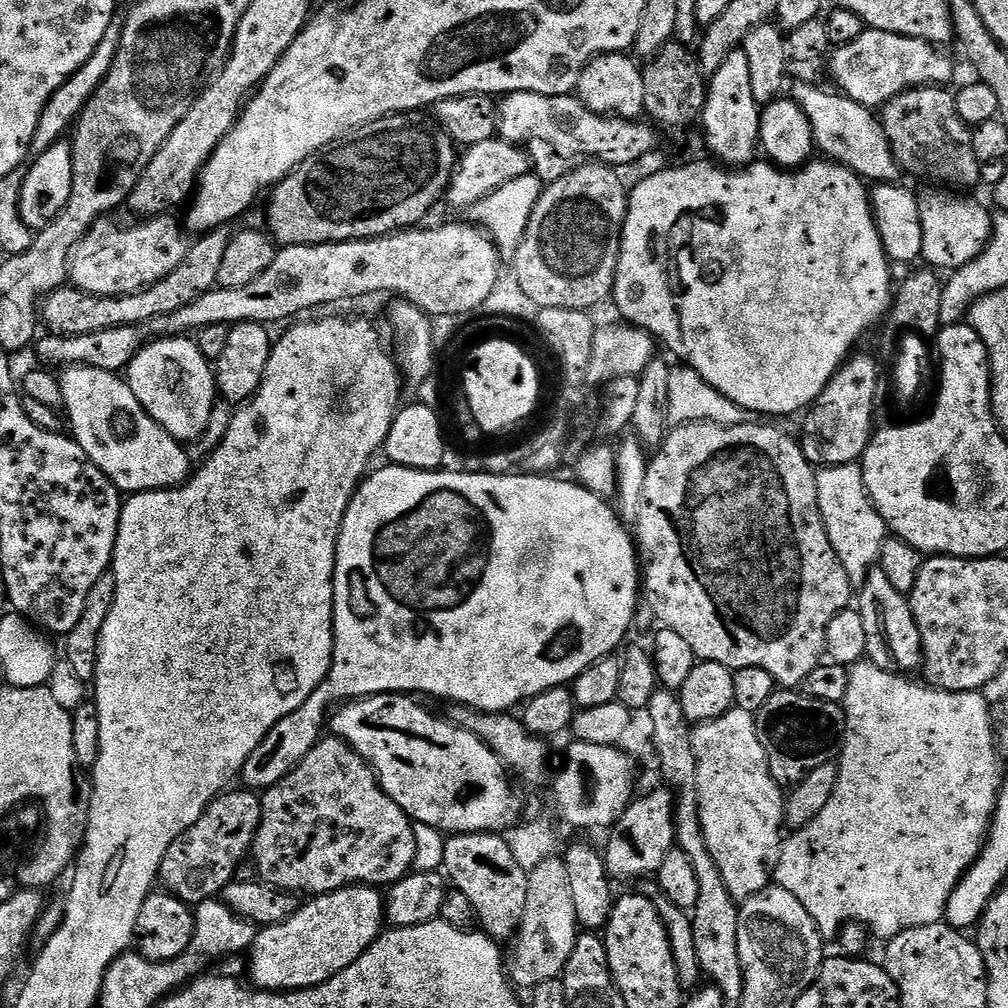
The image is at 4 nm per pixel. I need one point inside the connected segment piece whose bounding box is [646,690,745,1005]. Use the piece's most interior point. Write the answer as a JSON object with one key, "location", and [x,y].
{"location":[716,918]}

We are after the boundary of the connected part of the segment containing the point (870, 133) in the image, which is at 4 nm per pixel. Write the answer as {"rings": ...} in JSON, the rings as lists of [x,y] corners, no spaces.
{"rings":[[[800,84],[796,88],[796,94],[794,94],[794,100],[797,102],[802,110],[805,112],[806,116],[808,116],[810,122],[813,126],[813,132],[814,132],[814,139],[815,139],[815,147],[819,149],[820,152],[824,151],[829,161],[842,164],[844,167],[848,168],[852,172],[858,173],[859,176],[861,176],[865,181],[868,182],[892,182],[895,181],[897,178],[896,175],[901,175],[902,169],[899,164],[896,163],[896,155],[892,152],[892,147],[890,146],[890,142],[886,138],[886,134],[884,133],[884,126],[881,120],[881,117],[877,115],[875,111],[871,108],[864,108],[859,104],[858,102],[854,102],[851,100],[848,96],[845,96],[843,94],[835,94],[834,96],[830,92],[823,92],[820,88],[815,88],[812,84]]]}

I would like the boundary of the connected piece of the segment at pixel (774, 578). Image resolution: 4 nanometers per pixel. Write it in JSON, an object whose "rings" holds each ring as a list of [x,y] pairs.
{"rings":[[[745,422],[738,426],[722,426],[721,424],[687,424],[675,429],[665,439],[662,447],[655,453],[654,459],[651,461],[648,469],[648,477],[644,483],[644,499],[642,501],[642,507],[639,509],[638,515],[640,515],[640,521],[637,522],[636,528],[634,527],[634,536],[638,541],[638,550],[642,555],[643,562],[643,577],[646,579],[646,588],[652,591],[652,596],[656,599],[656,612],[660,615],[660,624],[663,627],[674,630],[674,634],[678,634],[681,638],[686,638],[686,642],[690,642],[690,650],[694,650],[694,654],[701,661],[708,661],[710,663],[720,663],[722,666],[735,670],[737,668],[757,668],[758,670],[766,670],[766,674],[770,674],[776,679],[777,685],[786,687],[788,690],[796,690],[799,684],[803,685],[808,680],[812,672],[818,668],[822,661],[825,659],[828,651],[828,627],[834,618],[840,613],[845,611],[849,607],[848,604],[853,603],[854,600],[854,585],[851,578],[847,574],[847,570],[843,568],[842,562],[839,560],[838,554],[835,553],[834,546],[831,545],[830,538],[827,534],[827,527],[824,525],[823,515],[819,510],[819,490],[816,485],[817,469],[808,461],[803,447],[799,443],[796,444],[783,432],[780,428],[771,428],[771,423],[768,422],[756,422],[760,424],[751,424],[751,422]]]}

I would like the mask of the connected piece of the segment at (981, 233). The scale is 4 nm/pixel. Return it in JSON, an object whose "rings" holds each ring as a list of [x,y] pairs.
{"rings":[[[929,188],[918,196],[923,228],[921,259],[938,272],[953,272],[965,268],[980,257],[993,233],[993,215],[980,203],[960,198],[957,193],[944,188]]]}

